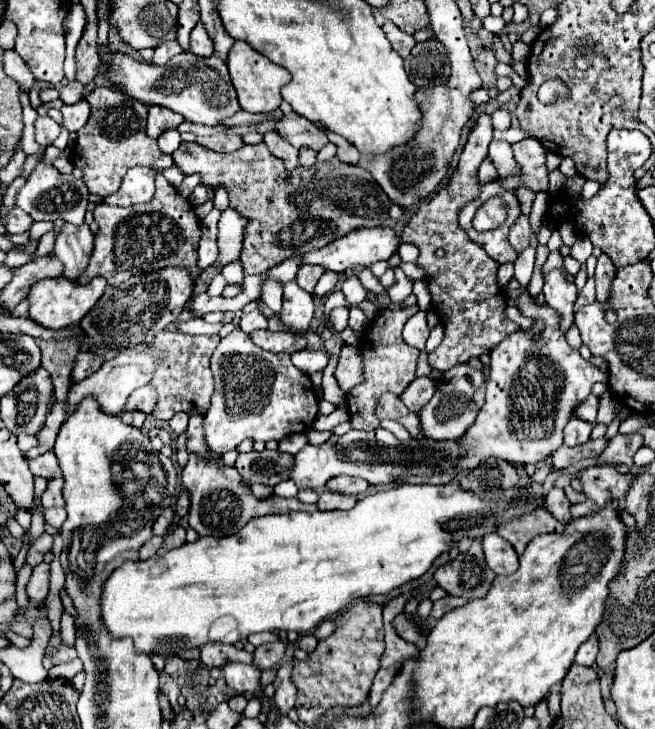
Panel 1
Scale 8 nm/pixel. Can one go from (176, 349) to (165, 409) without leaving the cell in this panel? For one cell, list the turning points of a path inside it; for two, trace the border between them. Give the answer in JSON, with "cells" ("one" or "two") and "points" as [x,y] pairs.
{"cells":"one","points":[[162,369],[163,401]]}

